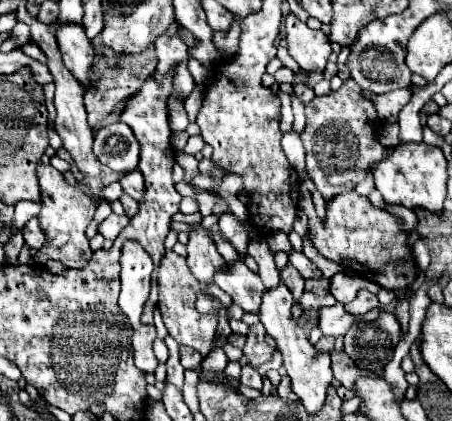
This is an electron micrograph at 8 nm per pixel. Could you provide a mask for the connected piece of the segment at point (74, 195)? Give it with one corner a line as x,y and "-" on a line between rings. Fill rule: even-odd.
39,163
37,179
39,179
39,189
41,189
41,211
37,219
45,231
45,245
37,251
37,255
33,255
35,263
45,265
45,261
55,259
71,269
87,265
93,251
89,249
89,239
85,237
85,229
93,221
93,215
95,215
93,201
79,187
71,187
53,165

